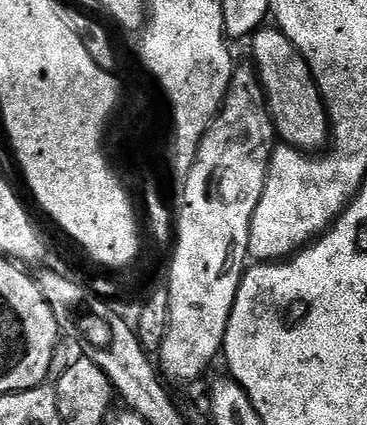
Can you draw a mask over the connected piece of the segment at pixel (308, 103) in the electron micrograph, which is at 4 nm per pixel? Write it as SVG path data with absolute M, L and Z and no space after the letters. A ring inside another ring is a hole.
M263 28L252 35L248 45L254 53L252 65L262 84L262 91L266 93L266 103L270 117L274 119L277 137L285 145L294 146L297 150L321 151L330 141L330 118L326 114L326 104L322 101L322 93L318 90L310 65L296 44L292 44L292 40L288 40L288 36L284 36L280 29Z

